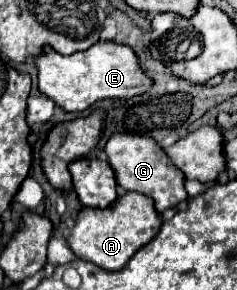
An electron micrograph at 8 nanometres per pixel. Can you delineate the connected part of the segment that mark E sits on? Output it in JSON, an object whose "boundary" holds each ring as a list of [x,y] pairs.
{"boundary":[[[96,42],[92,48],[70,56],[62,56],[46,46],[36,66],[40,92],[66,112],[84,112],[100,100],[130,100],[154,86],[152,78],[140,68],[136,52],[118,42]]]}

